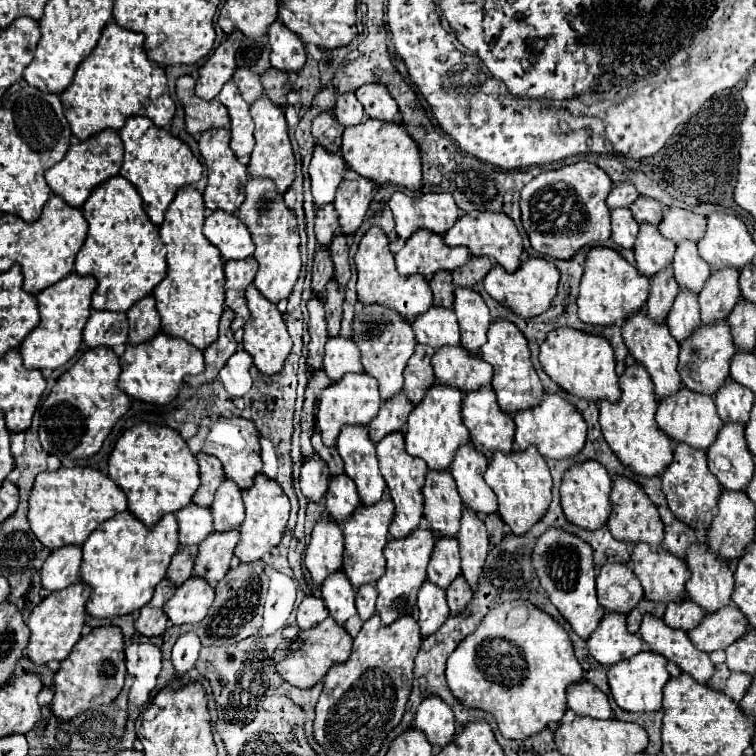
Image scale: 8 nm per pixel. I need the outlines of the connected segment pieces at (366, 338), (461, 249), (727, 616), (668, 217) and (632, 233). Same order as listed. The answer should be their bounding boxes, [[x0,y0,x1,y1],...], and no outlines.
[[352,304,418,400],[396,230,470,278],[688,604,748,652],[658,206,706,244],[612,208,638,248]]

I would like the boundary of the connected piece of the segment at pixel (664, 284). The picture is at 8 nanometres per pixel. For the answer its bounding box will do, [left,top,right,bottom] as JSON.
[646,266,678,322]

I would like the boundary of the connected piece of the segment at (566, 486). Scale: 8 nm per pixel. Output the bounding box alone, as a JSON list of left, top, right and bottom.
[560,460,612,528]

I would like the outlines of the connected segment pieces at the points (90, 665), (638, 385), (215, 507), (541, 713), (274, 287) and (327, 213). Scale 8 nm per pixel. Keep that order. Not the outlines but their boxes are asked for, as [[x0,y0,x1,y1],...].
[[52,626,124,720],[600,362,672,476],[212,478,244,530],[446,600,582,740],[234,176,302,302],[314,204,340,246]]

